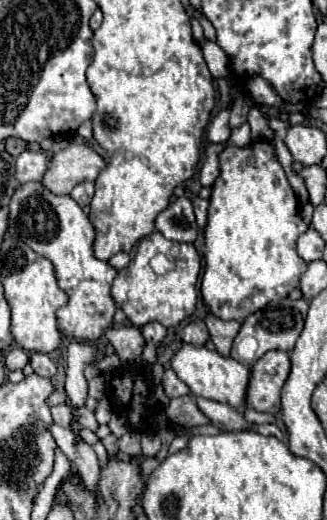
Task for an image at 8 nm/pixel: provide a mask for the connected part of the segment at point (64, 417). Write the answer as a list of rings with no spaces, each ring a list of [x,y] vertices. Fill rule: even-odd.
[[[54,405],[54,407],[52,407],[52,419],[54,419],[54,423],[58,423],[60,427],[70,427],[72,413],[70,413],[68,405]]]

